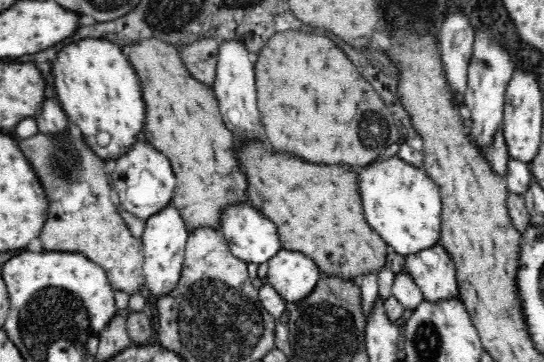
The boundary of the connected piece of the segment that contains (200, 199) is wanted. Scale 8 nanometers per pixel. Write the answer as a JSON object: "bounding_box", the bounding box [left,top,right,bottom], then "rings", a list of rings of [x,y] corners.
{"bounding_box":[129,41,250,234],"rings":[[[141,41],[131,47],[129,59],[141,77],[145,102],[144,138],[172,165],[176,188],[173,206],[191,234],[197,229],[221,231],[223,215],[234,206],[250,203],[247,175],[237,157],[236,143],[222,120],[213,88],[191,77],[178,51],[163,41]]]}

